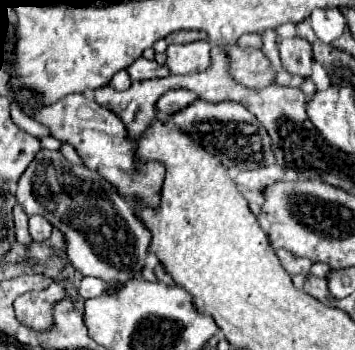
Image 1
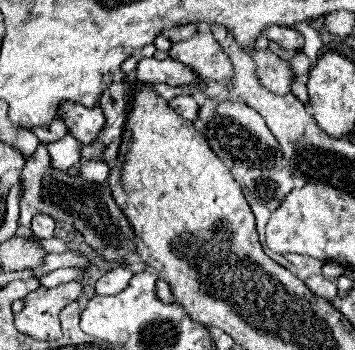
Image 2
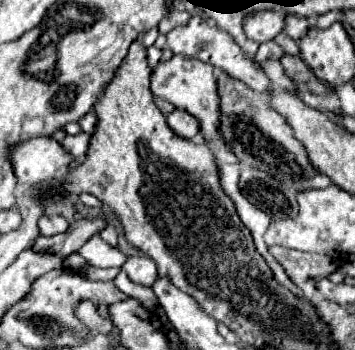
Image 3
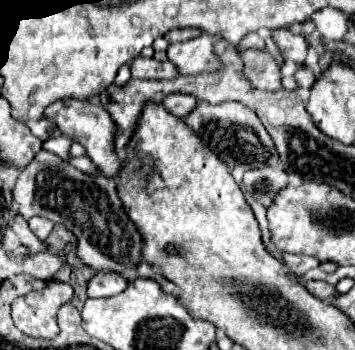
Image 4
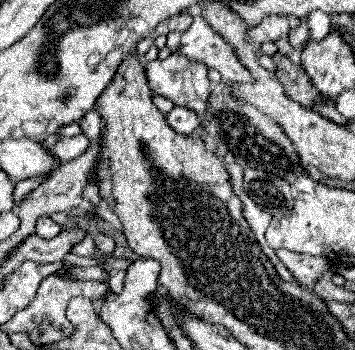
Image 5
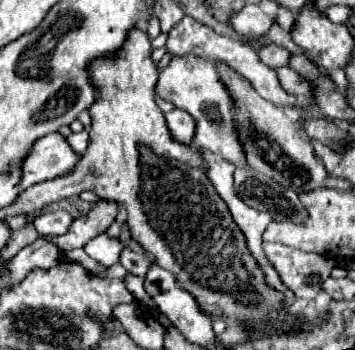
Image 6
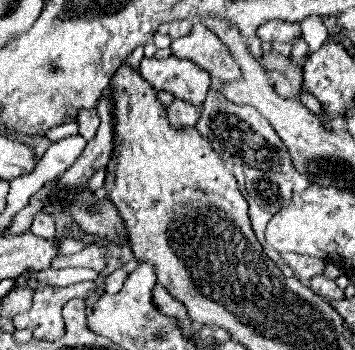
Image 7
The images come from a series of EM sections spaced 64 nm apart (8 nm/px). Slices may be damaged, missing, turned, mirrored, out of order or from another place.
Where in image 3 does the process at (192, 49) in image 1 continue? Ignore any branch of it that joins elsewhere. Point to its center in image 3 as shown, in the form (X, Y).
(200, 40)

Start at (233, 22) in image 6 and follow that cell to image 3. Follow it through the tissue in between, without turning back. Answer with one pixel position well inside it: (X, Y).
(261, 27)

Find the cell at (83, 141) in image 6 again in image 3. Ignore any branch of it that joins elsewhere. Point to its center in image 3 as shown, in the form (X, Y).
(78, 145)

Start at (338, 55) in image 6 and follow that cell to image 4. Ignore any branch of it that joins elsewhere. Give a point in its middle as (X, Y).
(335, 102)

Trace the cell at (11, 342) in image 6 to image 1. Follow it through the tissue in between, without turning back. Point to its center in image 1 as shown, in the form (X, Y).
(35, 310)

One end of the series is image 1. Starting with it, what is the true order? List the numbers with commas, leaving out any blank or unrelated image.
1, 4, 2, 7, 5, 3, 6

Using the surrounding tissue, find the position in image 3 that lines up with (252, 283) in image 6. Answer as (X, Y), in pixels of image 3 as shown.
(252, 283)

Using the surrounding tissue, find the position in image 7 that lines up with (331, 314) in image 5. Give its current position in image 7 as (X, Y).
(331, 314)

